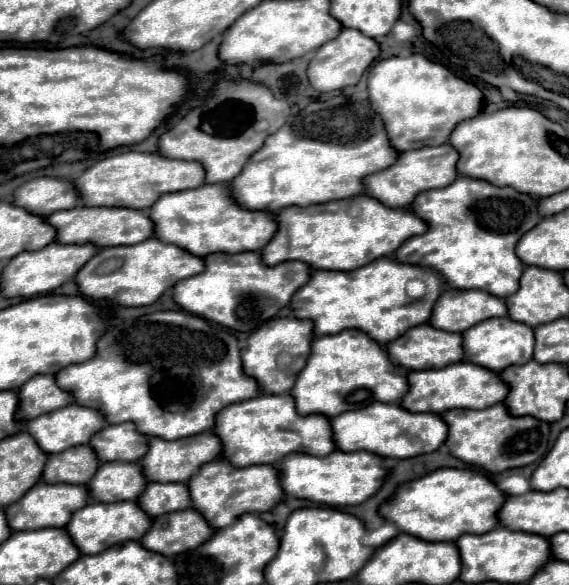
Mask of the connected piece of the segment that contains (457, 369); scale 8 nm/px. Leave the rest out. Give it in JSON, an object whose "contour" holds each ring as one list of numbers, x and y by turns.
{"contour":[[454,363,444,369,428,369,428,371,410,371,408,373,410,389,402,399,402,407,414,413,438,413,464,407,464,409,488,409,488,405,504,403,508,397,508,385,500,379,498,373,488,373,488,369,480,369,480,365,472,363]]}

